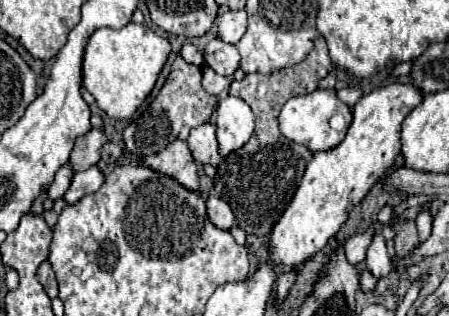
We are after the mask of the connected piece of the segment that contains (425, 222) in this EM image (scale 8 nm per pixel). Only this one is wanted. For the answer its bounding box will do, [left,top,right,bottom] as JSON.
[415,212,431,242]

